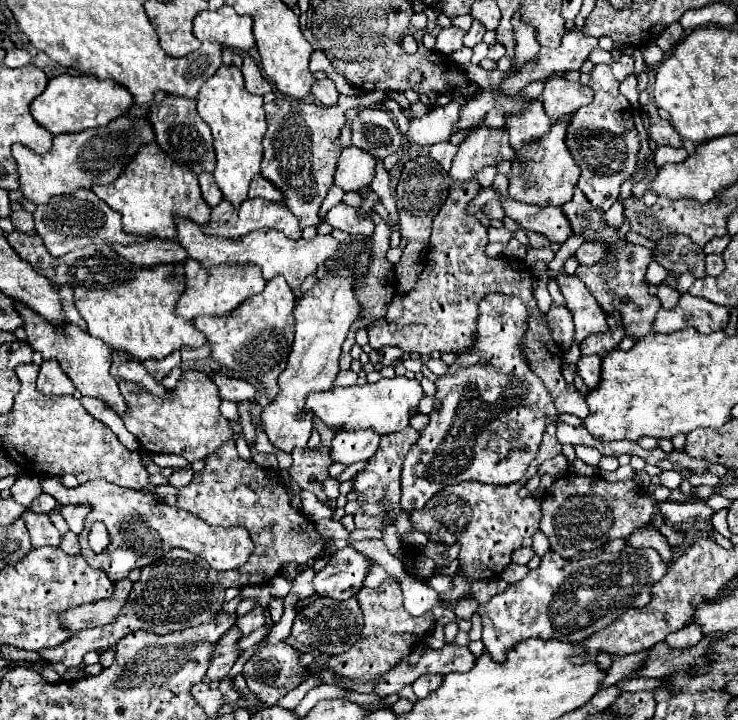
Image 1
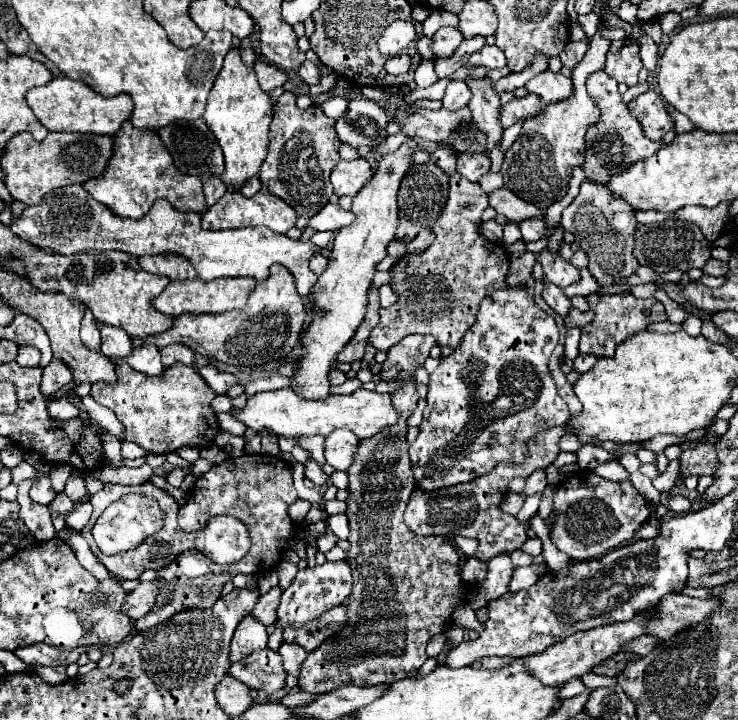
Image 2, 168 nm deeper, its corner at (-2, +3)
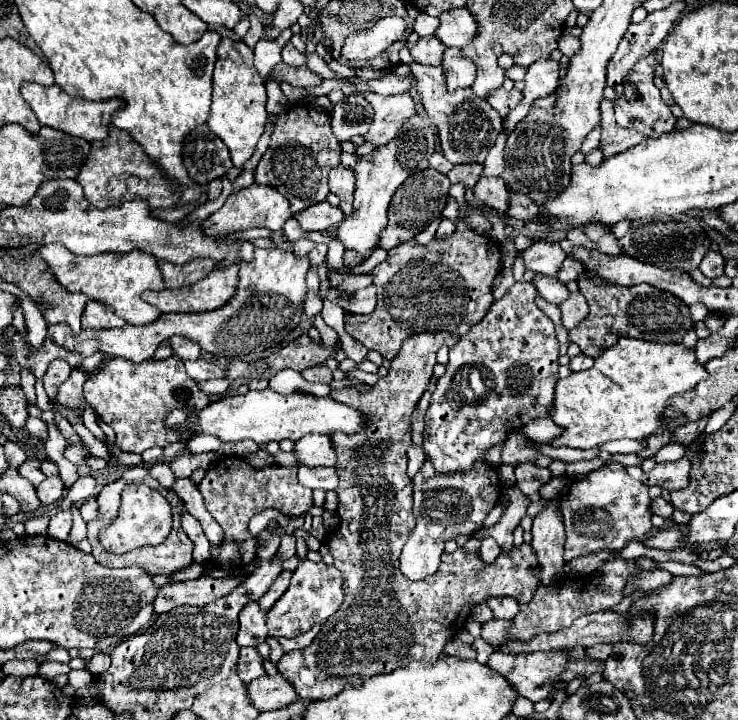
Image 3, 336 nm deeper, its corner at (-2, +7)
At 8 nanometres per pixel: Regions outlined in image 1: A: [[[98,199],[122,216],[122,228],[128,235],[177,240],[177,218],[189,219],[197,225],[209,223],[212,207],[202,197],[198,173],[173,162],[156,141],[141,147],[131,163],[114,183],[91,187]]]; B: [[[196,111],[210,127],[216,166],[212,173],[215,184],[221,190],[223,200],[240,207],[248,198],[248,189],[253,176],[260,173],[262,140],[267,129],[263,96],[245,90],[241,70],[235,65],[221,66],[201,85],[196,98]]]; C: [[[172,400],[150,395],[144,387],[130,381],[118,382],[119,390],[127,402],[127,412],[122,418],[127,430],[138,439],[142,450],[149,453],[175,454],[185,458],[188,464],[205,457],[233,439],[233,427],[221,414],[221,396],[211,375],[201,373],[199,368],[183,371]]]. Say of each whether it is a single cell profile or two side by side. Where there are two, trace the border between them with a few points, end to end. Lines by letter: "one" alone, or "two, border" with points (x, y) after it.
A: one
B: one
C: one

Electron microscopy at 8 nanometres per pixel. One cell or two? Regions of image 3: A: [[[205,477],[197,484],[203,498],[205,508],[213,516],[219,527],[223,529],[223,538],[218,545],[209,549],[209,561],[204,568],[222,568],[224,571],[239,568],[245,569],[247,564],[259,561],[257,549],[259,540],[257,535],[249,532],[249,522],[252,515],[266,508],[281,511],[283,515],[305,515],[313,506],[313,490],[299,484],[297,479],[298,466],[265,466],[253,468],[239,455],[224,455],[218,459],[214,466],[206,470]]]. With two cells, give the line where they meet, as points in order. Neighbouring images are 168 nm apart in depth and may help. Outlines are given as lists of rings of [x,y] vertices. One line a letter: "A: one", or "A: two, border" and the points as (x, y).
A: one

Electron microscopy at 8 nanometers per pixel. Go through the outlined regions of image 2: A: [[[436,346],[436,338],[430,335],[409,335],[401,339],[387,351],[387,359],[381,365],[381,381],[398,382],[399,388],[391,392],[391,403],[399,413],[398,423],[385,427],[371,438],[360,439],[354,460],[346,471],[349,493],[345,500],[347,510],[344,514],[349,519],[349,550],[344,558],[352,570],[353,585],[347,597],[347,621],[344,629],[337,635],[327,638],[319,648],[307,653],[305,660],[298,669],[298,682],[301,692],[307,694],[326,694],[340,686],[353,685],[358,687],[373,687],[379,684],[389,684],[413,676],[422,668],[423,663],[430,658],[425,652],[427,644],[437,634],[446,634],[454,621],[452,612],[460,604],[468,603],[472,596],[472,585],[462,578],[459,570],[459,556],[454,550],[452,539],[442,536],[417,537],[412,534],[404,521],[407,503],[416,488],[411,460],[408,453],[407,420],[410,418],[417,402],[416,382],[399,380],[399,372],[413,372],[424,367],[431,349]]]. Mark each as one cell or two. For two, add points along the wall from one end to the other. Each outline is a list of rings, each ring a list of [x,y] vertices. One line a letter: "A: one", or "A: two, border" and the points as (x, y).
A: one

